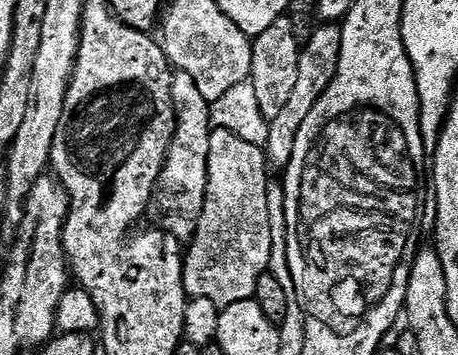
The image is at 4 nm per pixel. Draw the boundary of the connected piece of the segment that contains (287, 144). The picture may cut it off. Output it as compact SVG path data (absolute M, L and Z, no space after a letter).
M324 23L312 33L312 38L301 48L298 59L298 79L294 83L294 92L290 100L282 106L277 117L271 118L269 124L269 139L266 146L266 156L277 170L287 169L290 159L294 155L294 143L298 139L298 131L302 131L302 123L306 123L306 115L314 111L314 103L322 99L326 87L334 79L338 71L338 59L342 55L342 28L336 23Z

